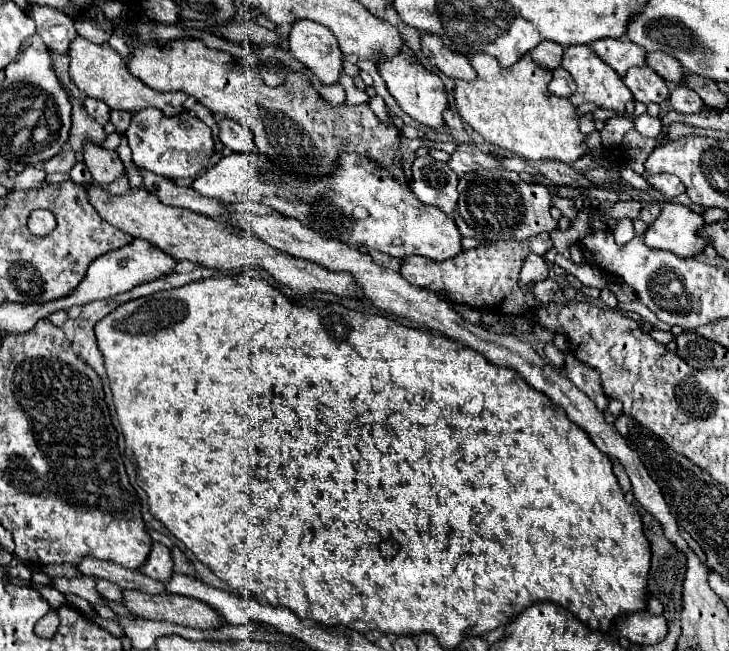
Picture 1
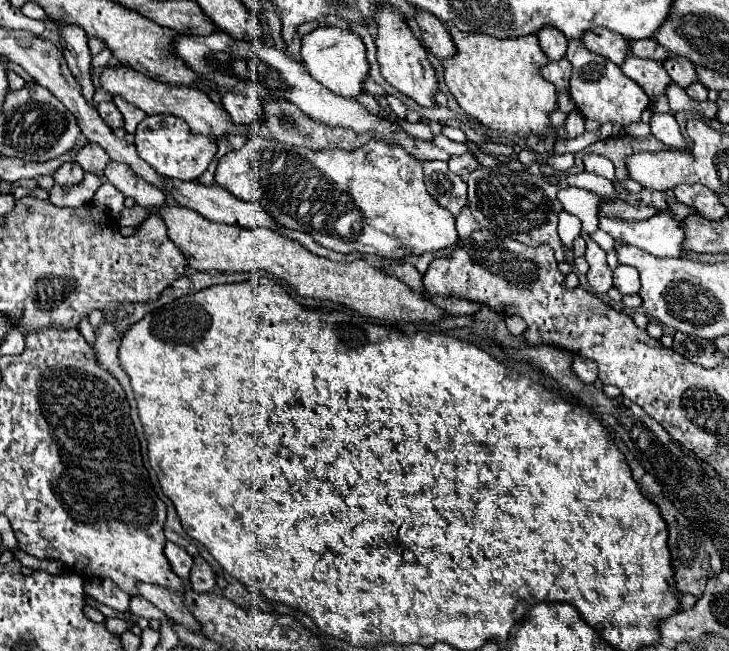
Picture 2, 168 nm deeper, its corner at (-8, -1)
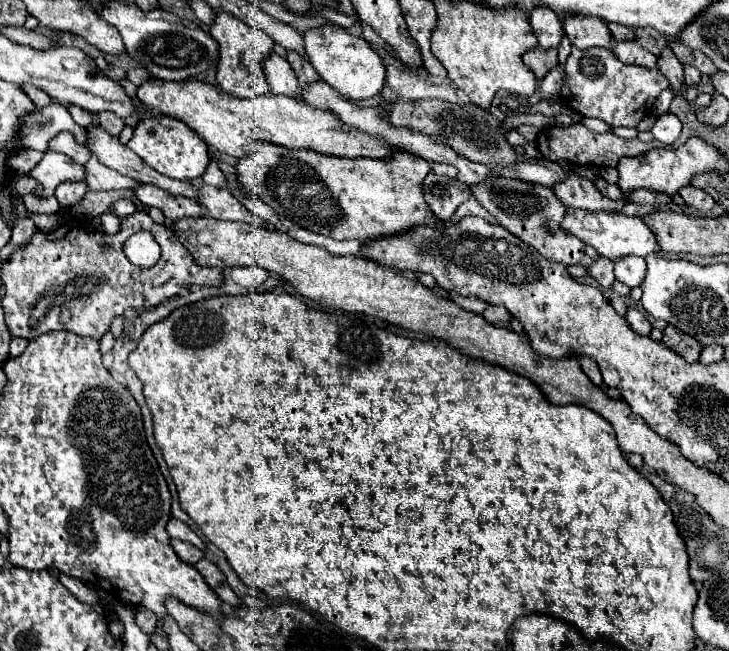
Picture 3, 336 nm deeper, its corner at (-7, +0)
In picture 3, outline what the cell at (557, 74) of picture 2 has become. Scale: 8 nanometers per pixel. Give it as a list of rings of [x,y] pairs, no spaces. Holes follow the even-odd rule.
[[[534,48],[530,52],[524,54],[524,64],[536,74],[536,92],[539,91],[541,86],[542,76],[546,76],[554,66],[558,66],[558,50],[552,48],[552,50],[544,50],[544,48]]]

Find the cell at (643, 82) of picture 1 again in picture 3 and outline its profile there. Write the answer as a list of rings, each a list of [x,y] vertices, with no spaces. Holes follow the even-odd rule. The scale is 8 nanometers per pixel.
[[[618,42],[614,46],[614,54],[620,58],[624,64],[636,64],[654,70],[658,64],[658,58],[652,56],[646,48],[642,48],[638,42]]]

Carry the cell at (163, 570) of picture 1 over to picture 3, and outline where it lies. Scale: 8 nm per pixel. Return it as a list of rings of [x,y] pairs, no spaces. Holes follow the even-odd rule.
[[[172,540],[172,548],[174,548],[174,552],[178,554],[178,558],[182,560],[182,562],[186,562],[186,564],[196,564],[204,554],[196,548],[196,546],[192,546],[192,544],[188,544],[188,542],[182,542],[182,540]]]

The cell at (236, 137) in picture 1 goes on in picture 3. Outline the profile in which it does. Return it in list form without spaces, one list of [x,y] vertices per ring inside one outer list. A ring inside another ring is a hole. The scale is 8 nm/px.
[[[216,12],[216,18],[210,24],[210,34],[220,44],[220,64],[218,64],[216,82],[222,88],[222,92],[236,96],[240,100],[260,96],[260,88],[268,88],[268,84],[264,82],[262,60],[272,52],[274,42],[264,32],[256,28],[248,28],[244,20],[236,20],[236,16],[228,16],[228,12]],[[254,66],[256,72],[250,72],[248,68]]]

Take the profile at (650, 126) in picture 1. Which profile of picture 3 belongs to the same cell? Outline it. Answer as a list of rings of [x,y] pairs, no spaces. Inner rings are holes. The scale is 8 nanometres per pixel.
[[[662,114],[662,116],[658,116],[658,120],[654,122],[654,126],[652,126],[650,132],[654,134],[654,138],[658,142],[672,146],[678,140],[680,130],[682,130],[682,122],[678,120],[678,116],[674,116],[674,114]]]

